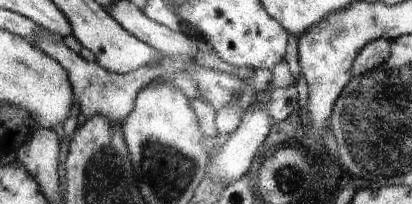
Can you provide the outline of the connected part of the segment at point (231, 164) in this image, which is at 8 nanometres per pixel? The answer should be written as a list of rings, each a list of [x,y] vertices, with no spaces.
[[[252,103],[244,110],[238,128],[230,133],[230,138],[221,146],[216,158],[210,164],[208,172],[214,174],[214,180],[227,180],[229,183],[251,172],[257,160],[258,148],[264,144],[274,120],[264,103]]]

